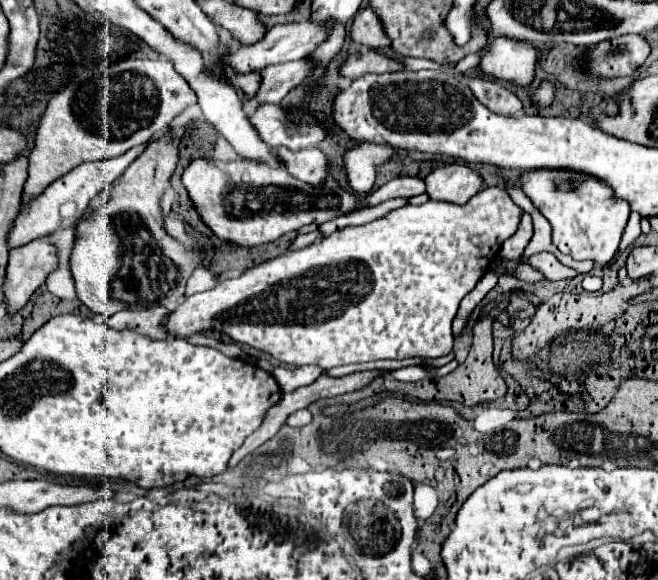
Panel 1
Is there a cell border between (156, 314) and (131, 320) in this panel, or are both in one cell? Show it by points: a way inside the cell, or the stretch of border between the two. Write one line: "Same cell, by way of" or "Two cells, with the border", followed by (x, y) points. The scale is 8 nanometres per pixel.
Same cell, by way of (144, 316)

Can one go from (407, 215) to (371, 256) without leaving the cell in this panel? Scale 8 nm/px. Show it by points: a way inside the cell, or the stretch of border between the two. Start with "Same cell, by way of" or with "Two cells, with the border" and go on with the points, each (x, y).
Same cell, by way of (389, 240)

